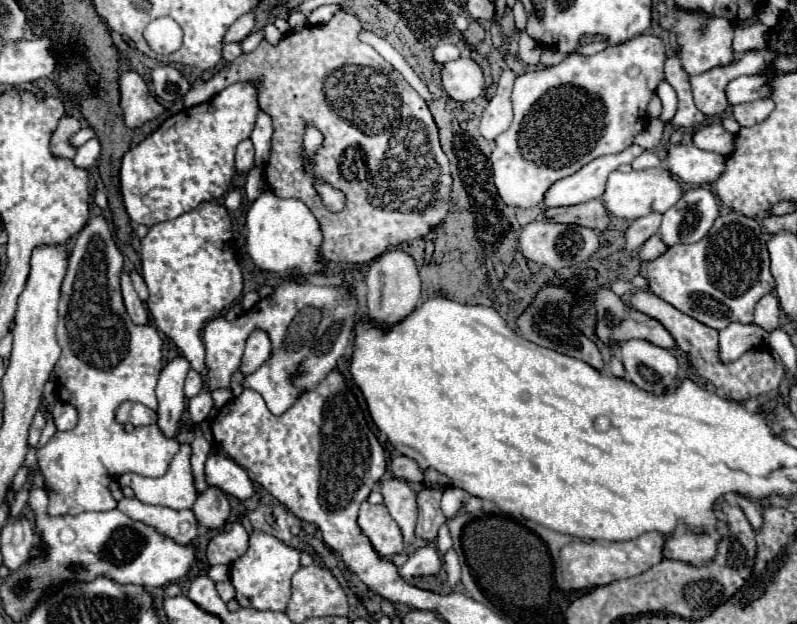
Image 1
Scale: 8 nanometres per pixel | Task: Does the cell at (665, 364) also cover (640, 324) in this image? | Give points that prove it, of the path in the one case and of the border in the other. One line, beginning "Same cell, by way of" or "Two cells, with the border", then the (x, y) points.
Two cells, with the border (619, 345), (629, 339), (644, 339), (649, 343), (653, 343), (653, 345), (673, 351)

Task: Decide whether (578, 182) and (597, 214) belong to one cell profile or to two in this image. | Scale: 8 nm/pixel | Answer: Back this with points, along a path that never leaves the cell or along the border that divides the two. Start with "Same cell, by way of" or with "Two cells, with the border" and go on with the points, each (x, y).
Two cells, with the border (545, 208), (579, 205), (579, 203), (586, 203), (587, 201), (592, 201), (593, 199), (602, 198)

